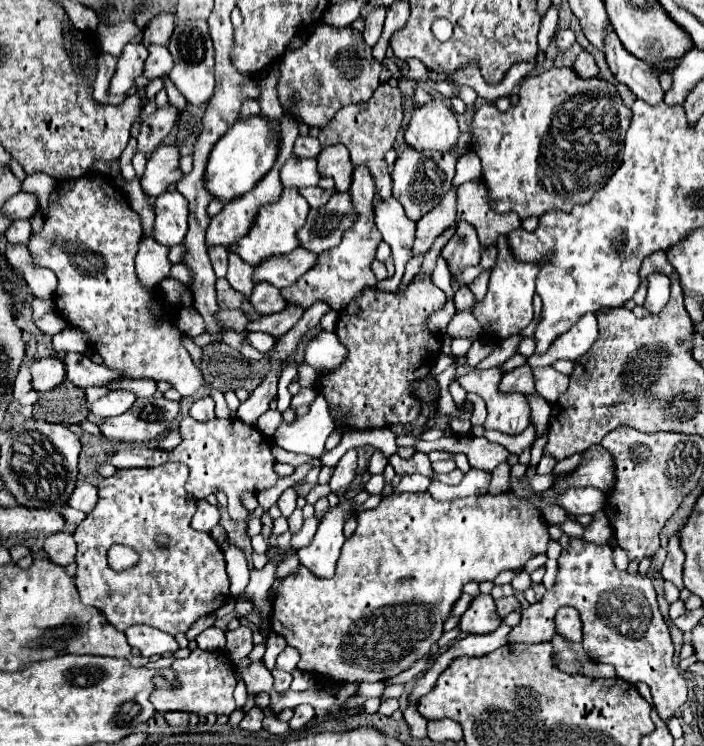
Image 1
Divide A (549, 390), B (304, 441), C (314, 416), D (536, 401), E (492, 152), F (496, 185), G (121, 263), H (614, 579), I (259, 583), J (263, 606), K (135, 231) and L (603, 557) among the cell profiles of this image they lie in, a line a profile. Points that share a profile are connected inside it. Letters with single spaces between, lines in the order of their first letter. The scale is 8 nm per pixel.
A
B C
D
E F
G K
H L
I J

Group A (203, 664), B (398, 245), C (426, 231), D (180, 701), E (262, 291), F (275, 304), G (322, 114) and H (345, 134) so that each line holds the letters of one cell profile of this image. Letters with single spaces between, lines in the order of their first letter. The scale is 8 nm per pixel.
A D
B
C
E F
G
H

